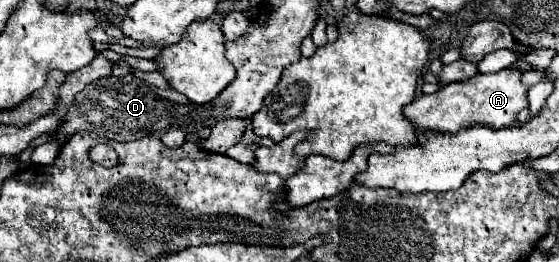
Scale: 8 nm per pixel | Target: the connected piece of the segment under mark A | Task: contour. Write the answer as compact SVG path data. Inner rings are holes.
M506 68L496 74L476 74L468 80L452 82L440 88L436 94L422 94L414 98L404 108L404 118L412 122L414 128L420 130L438 130L438 132L458 132L470 126L488 126L488 128L508 128L516 122L516 114L522 108L528 108L526 92L528 88L520 82L520 72Z

